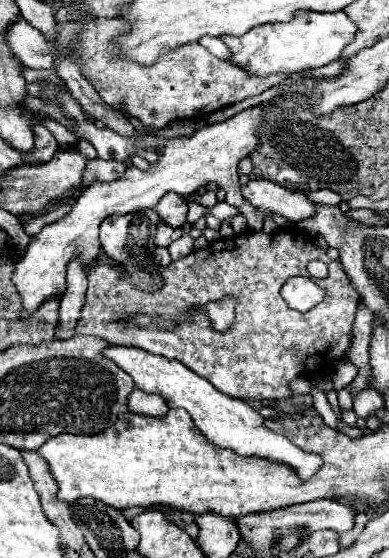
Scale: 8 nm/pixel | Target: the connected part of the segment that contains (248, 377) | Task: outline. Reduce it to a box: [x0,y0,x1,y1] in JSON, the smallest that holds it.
[77,230,359,400]

